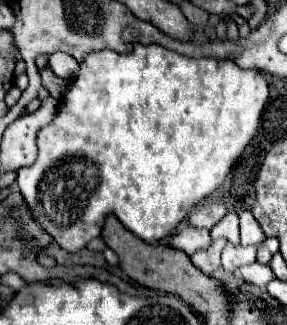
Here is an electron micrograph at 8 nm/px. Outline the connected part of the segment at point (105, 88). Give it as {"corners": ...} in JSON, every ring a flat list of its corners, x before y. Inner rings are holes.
{"corners":[[158,45,134,47,132,53,126,53,126,55,120,55,110,49,102,49,102,51,90,53,80,63,80,75,70,83,70,89,66,91,66,95,62,99,64,107,60,107,56,119,48,127,40,129,40,133,38,133,38,159,34,161,34,165,16,171,16,175,18,175,16,183,20,187,22,197,26,199,26,205,30,207,30,213,34,215,34,219,38,219,38,223,42,223,42,231,46,231,62,249,66,249,70,253,84,249,94,237,100,237,102,225,108,215,116,215,118,221,128,231,132,231,142,241,156,245,158,241,168,237,178,227,178,223,182,223,186,219,188,211,196,203,204,201,210,193,214,193,224,183,232,165,244,153,246,145,254,137,254,133,260,125,260,117,262,117,262,109,264,109,266,101,268,101,268,83,260,75,260,71,256,71,256,69,244,71,238,65,234,65,232,61,228,63,228,61,220,61,220,59,192,59,192,57,184,57,174,51,168,51,164,47,158,47]]}

